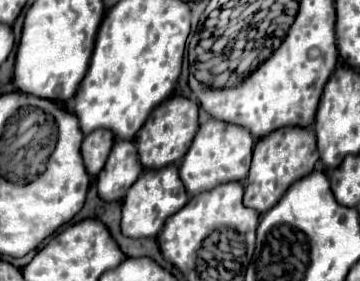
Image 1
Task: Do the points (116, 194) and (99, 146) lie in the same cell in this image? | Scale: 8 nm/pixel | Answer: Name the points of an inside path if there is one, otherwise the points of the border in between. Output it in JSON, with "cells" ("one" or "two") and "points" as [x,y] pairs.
{"cells":"two","points":[[93,180],[97,178],[97,176],[102,172],[103,166],[106,165],[106,161],[110,156],[115,140]]}

